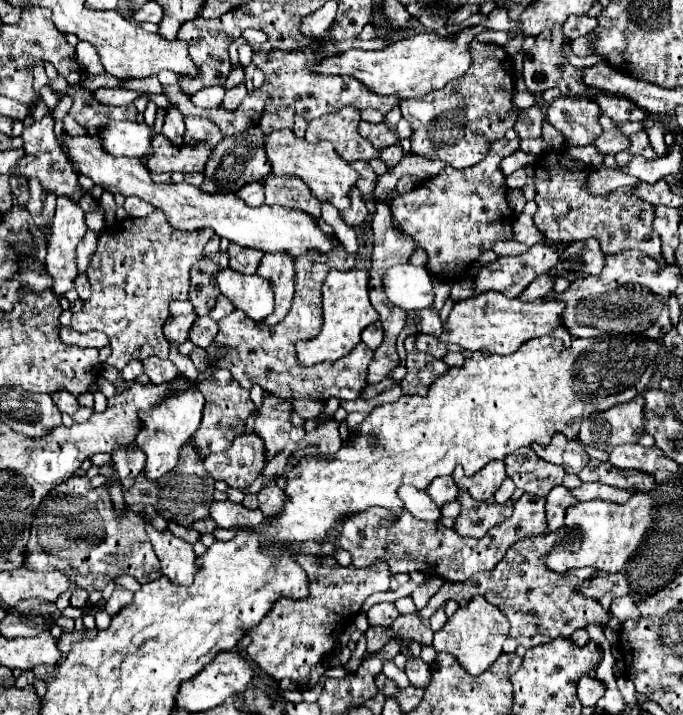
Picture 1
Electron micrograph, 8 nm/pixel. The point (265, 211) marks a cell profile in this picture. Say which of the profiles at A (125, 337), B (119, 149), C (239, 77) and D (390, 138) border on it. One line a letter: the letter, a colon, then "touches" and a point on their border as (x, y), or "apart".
A: touches (180, 229)
B: touches (116, 155)
C: apart
D: apart

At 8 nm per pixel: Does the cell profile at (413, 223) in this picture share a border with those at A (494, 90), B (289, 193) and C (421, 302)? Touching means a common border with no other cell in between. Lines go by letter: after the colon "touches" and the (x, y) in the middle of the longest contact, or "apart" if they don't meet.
A: touches (483, 156)
B: apart
C: touches (429, 272)

